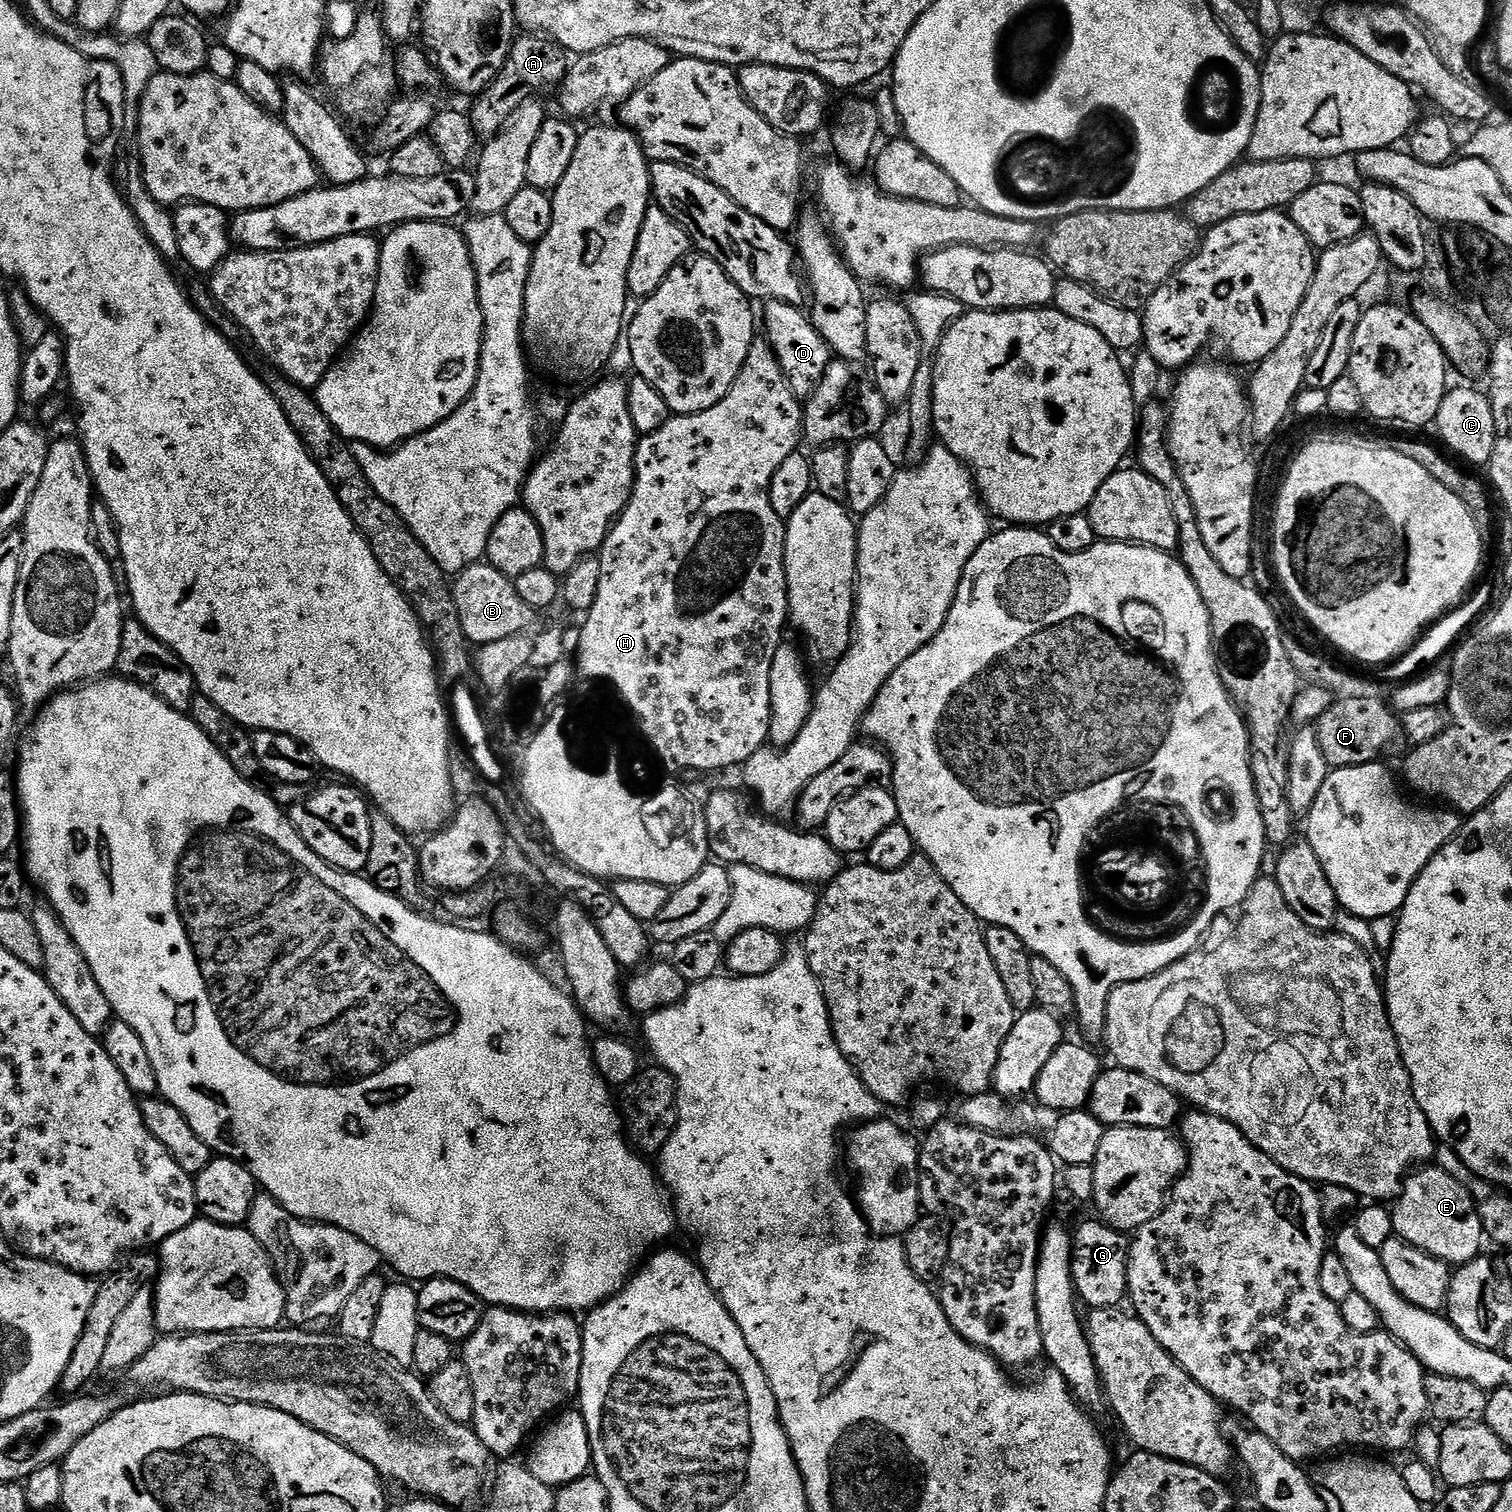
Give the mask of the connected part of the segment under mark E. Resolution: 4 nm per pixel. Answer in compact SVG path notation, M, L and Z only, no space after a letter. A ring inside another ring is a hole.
M1420 1166L1409 1172L1404 1178L1404 1186L1400 1190L1400 1195L1396 1197L1390 1211L1393 1233L1410 1246L1417 1248L1418 1251L1424 1251L1426 1254L1438 1258L1443 1264L1459 1266L1470 1262L1475 1256L1479 1256L1485 1251L1486 1237L1478 1201L1462 1182L1450 1177L1445 1170L1437 1166Z

